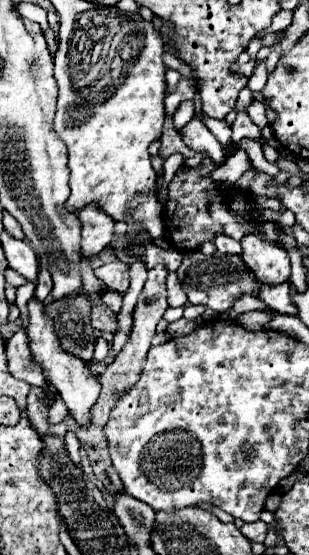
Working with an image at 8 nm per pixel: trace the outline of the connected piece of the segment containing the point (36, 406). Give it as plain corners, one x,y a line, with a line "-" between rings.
34,390
28,394
28,416
30,416
30,424
32,428
42,436
56,436
56,438
64,438
66,432
68,432
68,426
66,424
52,424
48,420
48,410
50,410
50,404
48,404
48,398
44,394
44,390

